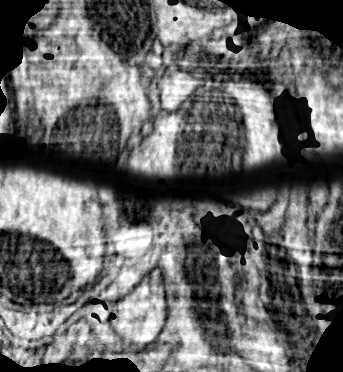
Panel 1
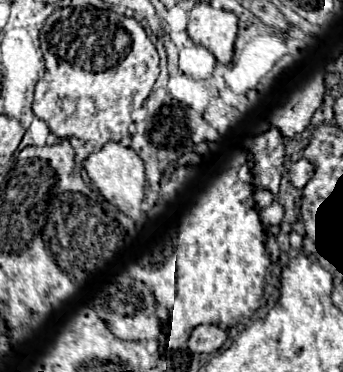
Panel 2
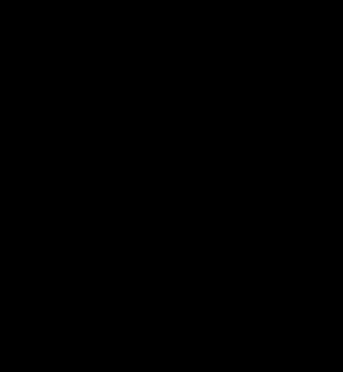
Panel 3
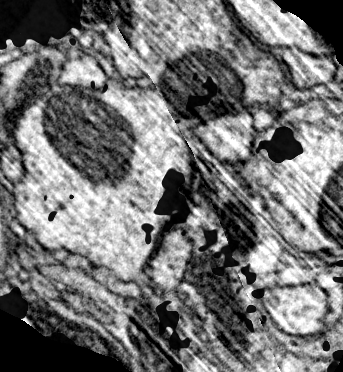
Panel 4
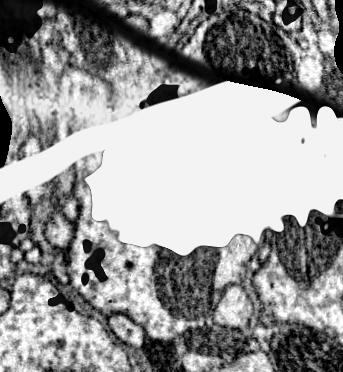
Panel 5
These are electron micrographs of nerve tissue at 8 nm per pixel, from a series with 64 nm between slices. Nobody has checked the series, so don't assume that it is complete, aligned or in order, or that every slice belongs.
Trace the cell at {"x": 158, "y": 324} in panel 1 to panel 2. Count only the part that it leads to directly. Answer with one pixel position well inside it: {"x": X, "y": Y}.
{"x": 214, "y": 30}

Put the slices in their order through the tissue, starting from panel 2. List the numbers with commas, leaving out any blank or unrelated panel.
2, 5, 1, 4

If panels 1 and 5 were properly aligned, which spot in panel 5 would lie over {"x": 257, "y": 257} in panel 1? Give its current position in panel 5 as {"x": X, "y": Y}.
{"x": 50, "y": 78}

